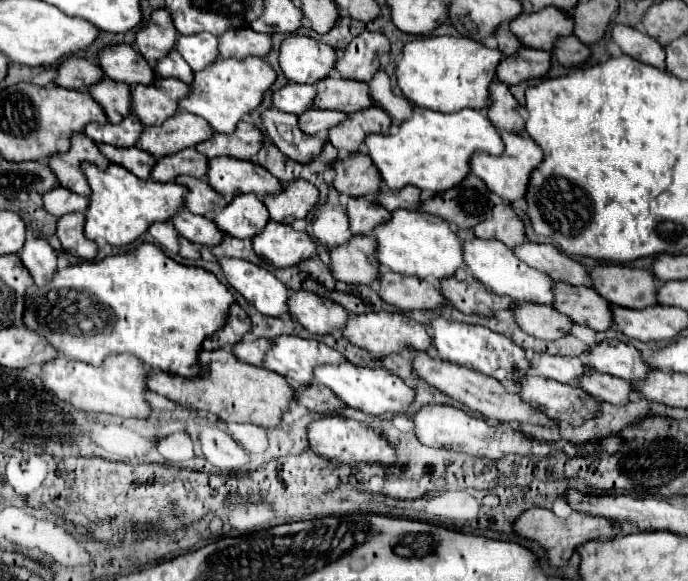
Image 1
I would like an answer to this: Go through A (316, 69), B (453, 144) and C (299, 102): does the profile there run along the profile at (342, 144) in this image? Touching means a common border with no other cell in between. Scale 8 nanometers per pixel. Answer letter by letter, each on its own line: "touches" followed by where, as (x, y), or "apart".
A: apart
B: touches (376, 133)
C: apart

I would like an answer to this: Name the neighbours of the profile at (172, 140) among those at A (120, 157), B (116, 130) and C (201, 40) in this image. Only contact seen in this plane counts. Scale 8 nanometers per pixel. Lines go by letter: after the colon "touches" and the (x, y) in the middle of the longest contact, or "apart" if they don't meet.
A: touches (147, 151)
B: touches (140, 135)
C: apart

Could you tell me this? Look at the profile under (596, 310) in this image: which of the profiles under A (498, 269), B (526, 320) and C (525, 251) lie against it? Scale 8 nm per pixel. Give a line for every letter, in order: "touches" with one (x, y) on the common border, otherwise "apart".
A: touches (553, 293)
B: touches (562, 313)
C: touches (573, 284)

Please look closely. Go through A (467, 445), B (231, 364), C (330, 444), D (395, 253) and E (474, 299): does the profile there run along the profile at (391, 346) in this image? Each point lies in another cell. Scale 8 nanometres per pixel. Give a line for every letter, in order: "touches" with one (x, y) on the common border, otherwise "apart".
A: apart
B: apart
C: apart
D: apart
E: apart

